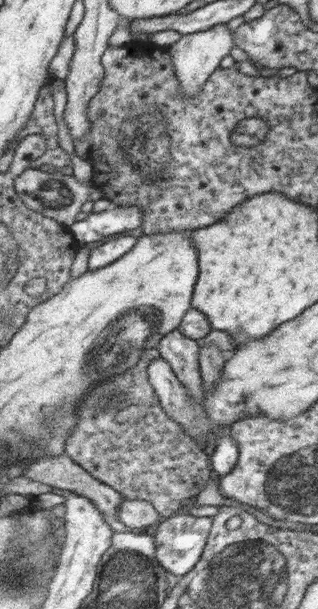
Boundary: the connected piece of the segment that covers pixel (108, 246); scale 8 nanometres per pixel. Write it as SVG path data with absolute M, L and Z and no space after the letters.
M120 236L99 246L90 246L88 270L96 271L118 261L121 257L126 256L128 252L131 252L137 242L138 238L136 237Z

